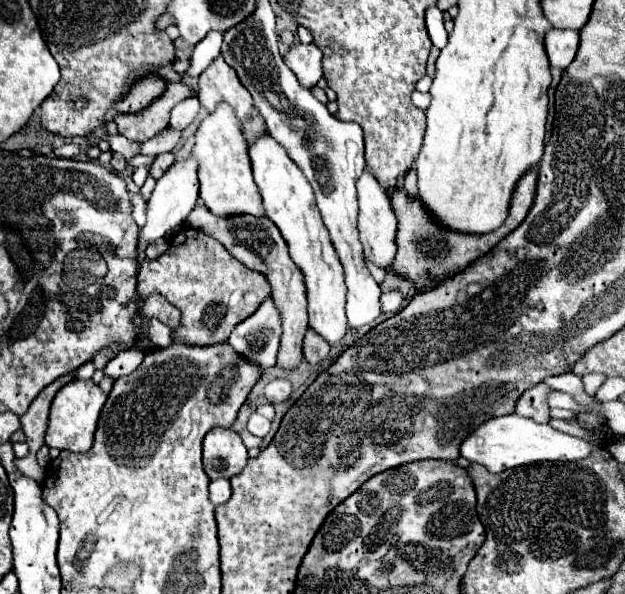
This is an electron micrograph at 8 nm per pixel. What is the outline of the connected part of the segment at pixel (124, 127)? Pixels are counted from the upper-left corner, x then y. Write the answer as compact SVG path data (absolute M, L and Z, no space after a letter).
M169 83L165 91L161 93L161 99L155 99L151 105L147 105L141 113L135 115L117 115L115 123L121 135L127 139L151 139L159 131L167 127L169 111L179 99L189 97L189 87L181 83Z

